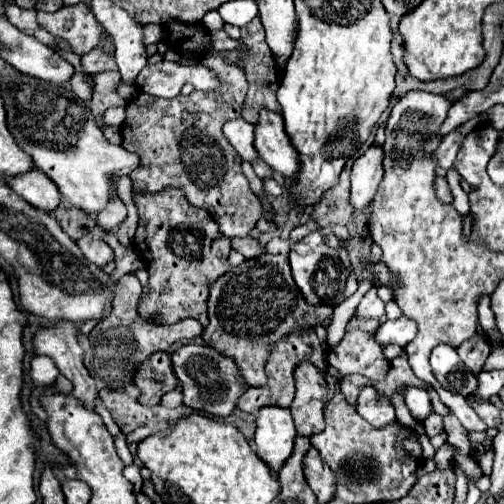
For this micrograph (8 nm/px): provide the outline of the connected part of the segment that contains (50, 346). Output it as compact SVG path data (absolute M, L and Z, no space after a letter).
M59 320L57 324L47 324L39 328L33 338L33 354L51 356L61 374L73 380L73 396L83 400L85 406L93 408L97 386L83 366L83 348L77 342L77 326L73 322Z

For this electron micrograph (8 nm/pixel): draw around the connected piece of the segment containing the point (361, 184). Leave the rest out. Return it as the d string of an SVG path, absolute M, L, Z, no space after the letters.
M371 144L351 168L351 204L361 210L367 202L373 200L377 186L383 178L383 146Z

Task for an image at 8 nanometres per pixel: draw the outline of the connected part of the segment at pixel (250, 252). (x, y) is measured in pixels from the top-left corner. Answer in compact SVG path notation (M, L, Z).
M247 236L247 238L231 238L231 248L241 252L245 258L255 258L257 254L263 252L263 248L251 236Z

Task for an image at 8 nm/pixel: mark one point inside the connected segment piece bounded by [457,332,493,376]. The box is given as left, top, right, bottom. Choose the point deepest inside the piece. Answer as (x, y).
(474, 352)

